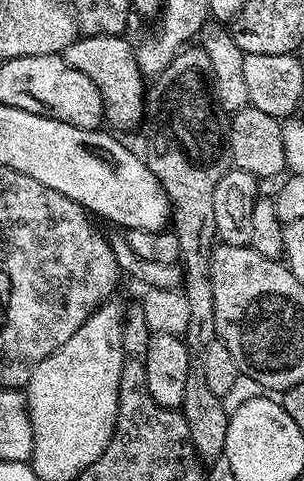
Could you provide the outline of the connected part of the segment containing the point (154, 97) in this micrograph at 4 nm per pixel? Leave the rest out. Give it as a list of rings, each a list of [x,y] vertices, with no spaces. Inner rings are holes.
[[[190,45],[149,84],[144,100],[144,115],[148,123],[150,119],[150,144],[144,150],[144,158],[170,202],[172,230],[180,237],[180,266],[188,297],[188,329],[184,342],[190,358],[190,372],[180,410],[184,421],[188,421],[195,453],[206,465],[223,458],[230,420],[221,395],[212,393],[208,381],[204,381],[204,349],[215,342],[218,333],[216,305],[212,305],[208,246],[215,242],[218,233],[212,213],[212,193],[216,193],[220,177],[232,167],[228,115],[214,98],[213,82],[214,70],[208,53],[200,45]]]

